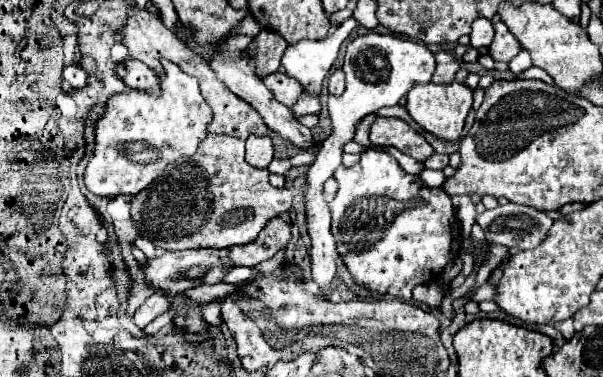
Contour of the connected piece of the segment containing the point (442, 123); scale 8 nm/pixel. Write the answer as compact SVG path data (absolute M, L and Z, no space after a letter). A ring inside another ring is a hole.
M453 81L451 85L435 85L435 83L419 83L415 85L409 93L407 93L407 111L409 115L429 133L447 139L447 141L457 141L463 125L465 125L465 117L471 111L473 105L473 91L457 81Z

